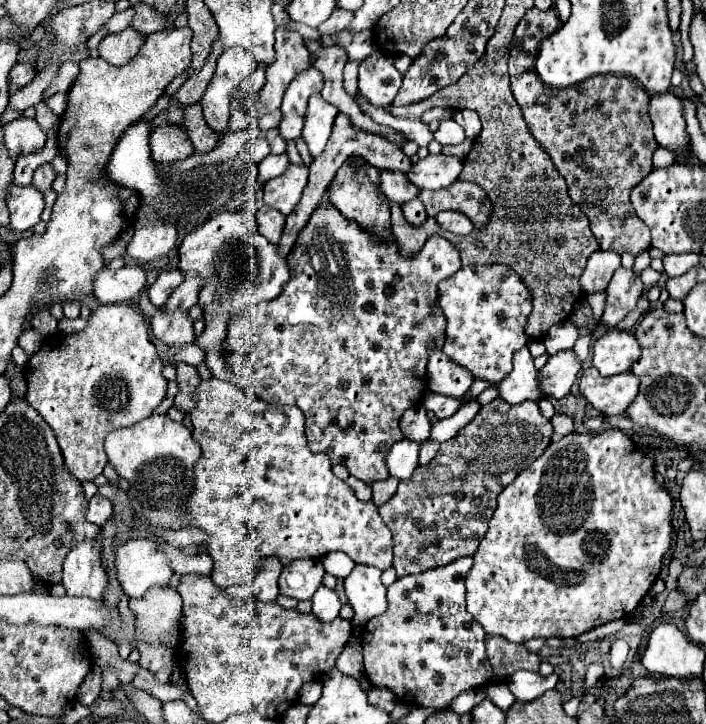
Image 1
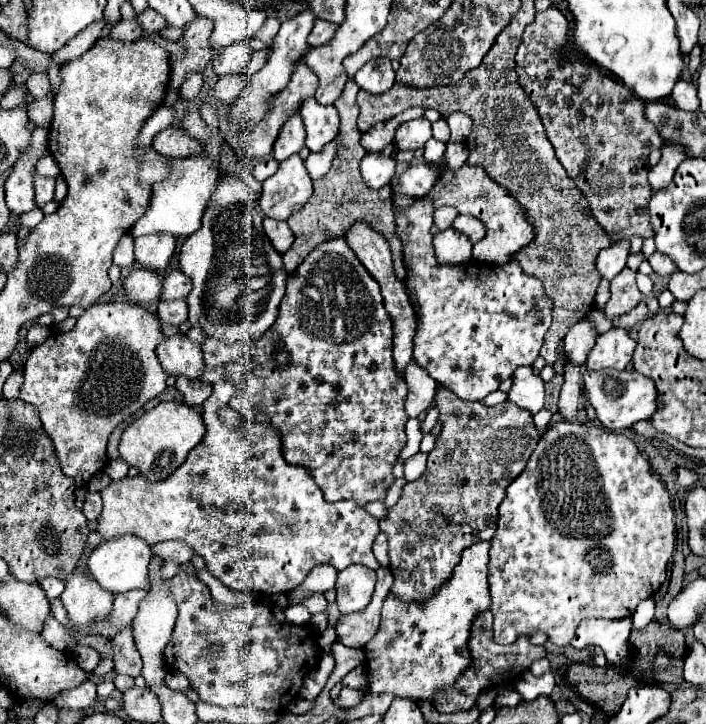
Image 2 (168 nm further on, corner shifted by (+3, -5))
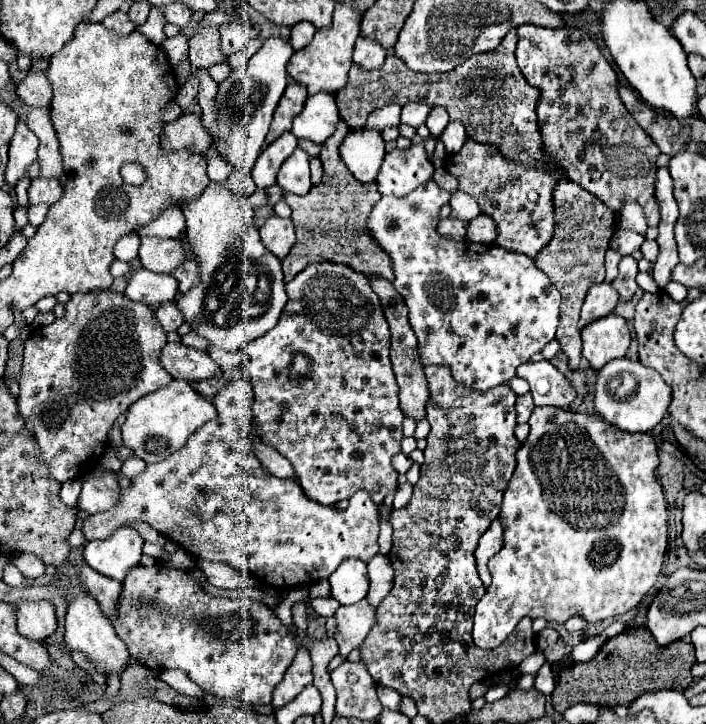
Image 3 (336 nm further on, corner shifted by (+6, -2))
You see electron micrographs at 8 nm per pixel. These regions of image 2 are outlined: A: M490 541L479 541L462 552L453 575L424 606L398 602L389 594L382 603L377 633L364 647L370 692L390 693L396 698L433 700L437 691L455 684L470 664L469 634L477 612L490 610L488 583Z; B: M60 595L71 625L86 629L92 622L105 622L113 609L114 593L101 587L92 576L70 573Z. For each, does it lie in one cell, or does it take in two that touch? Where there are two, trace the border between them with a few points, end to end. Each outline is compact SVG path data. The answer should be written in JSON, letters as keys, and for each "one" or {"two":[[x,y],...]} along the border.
{"A":"one","B":"one"}

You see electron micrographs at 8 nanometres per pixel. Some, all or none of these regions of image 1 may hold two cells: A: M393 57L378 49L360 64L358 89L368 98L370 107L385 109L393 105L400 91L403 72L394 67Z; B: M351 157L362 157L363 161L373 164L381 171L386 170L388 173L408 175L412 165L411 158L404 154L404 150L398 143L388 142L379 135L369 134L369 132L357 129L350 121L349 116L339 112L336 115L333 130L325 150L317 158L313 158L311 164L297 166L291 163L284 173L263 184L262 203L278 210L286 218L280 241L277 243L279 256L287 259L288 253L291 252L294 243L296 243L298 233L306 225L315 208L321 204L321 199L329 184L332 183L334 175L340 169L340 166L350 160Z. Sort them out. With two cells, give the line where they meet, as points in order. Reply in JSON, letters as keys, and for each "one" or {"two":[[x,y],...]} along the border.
{"A":"one","B":{"two":[[307,165],[307,181],[299,200],[294,208],[285,216]]}}

